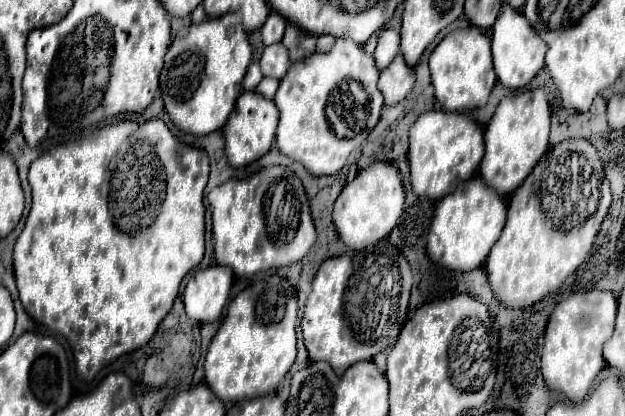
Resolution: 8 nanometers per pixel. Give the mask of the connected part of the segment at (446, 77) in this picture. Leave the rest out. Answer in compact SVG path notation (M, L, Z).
M477 26L453 30L431 52L429 70L435 88L435 98L447 112L463 112L469 108L483 106L497 80L491 62L491 40Z

